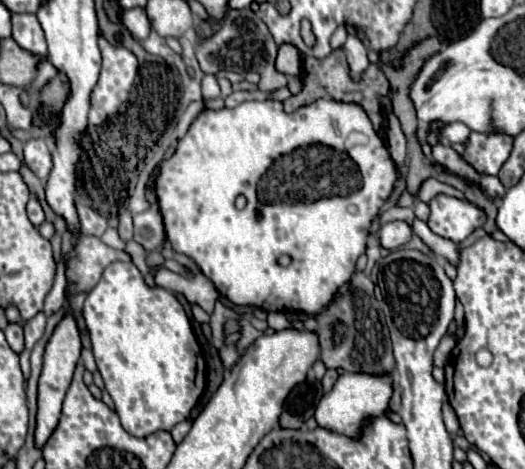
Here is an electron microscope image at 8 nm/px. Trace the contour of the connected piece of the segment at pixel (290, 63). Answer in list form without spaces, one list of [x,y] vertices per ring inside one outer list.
[[[280,45],[276,57],[276,69],[284,75],[300,75],[302,55],[294,45]]]

